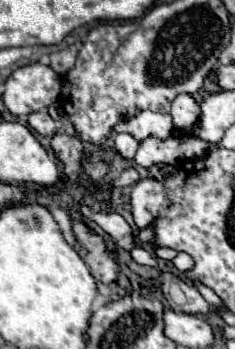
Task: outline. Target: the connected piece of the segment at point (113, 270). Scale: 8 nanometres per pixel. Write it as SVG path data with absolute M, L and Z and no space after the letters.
M74 219L70 233L74 235L76 243L86 249L84 261L92 269L92 275L96 281L102 281L104 285L112 285L120 275L120 265L116 263L114 255L108 251L108 245L104 237L96 231L92 231L84 221Z

